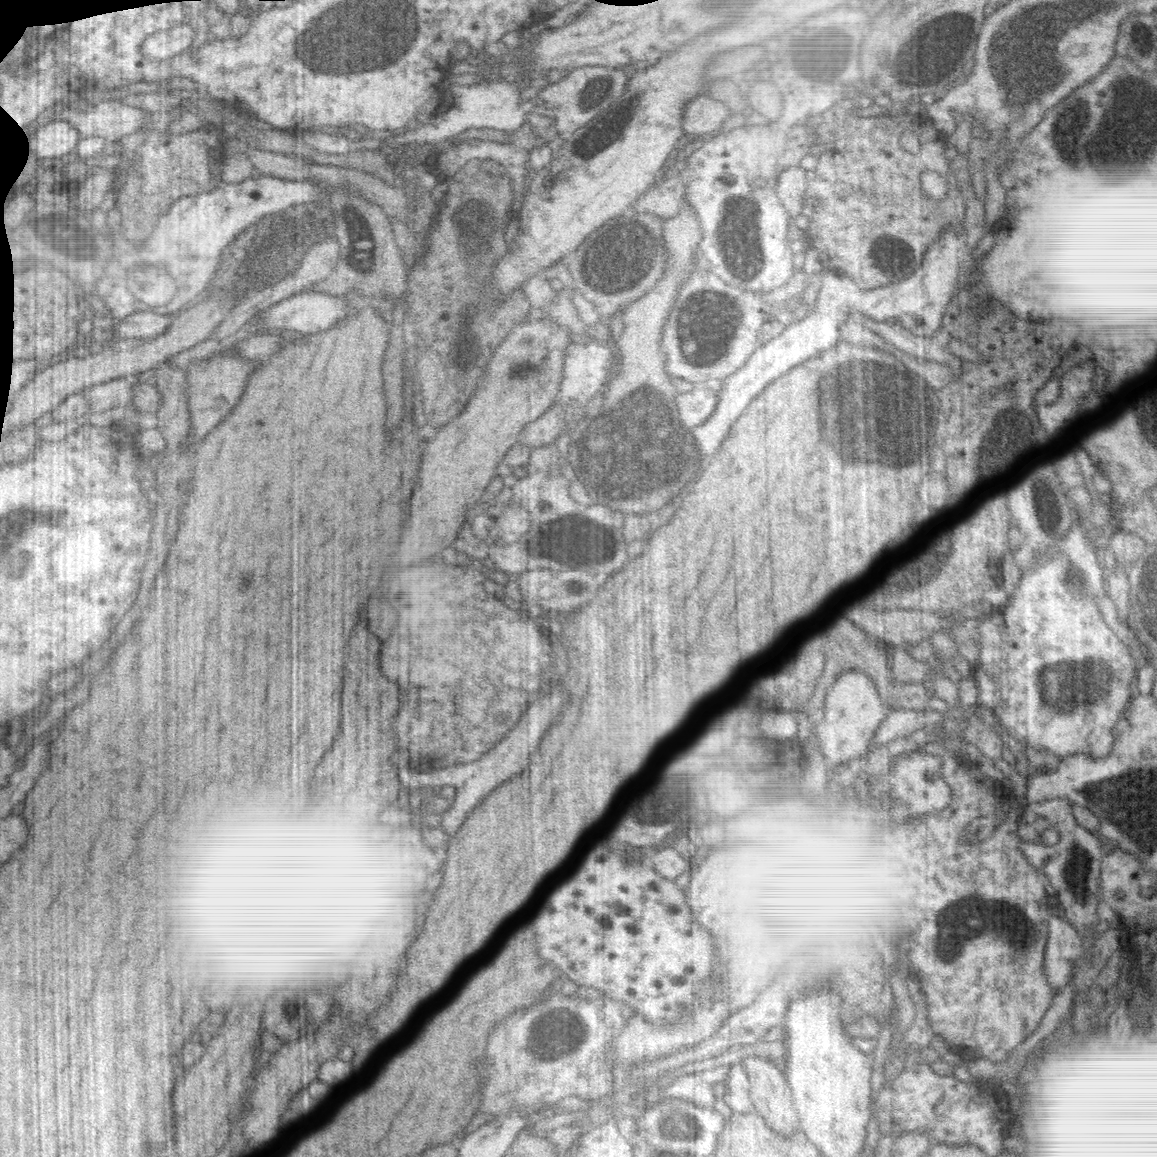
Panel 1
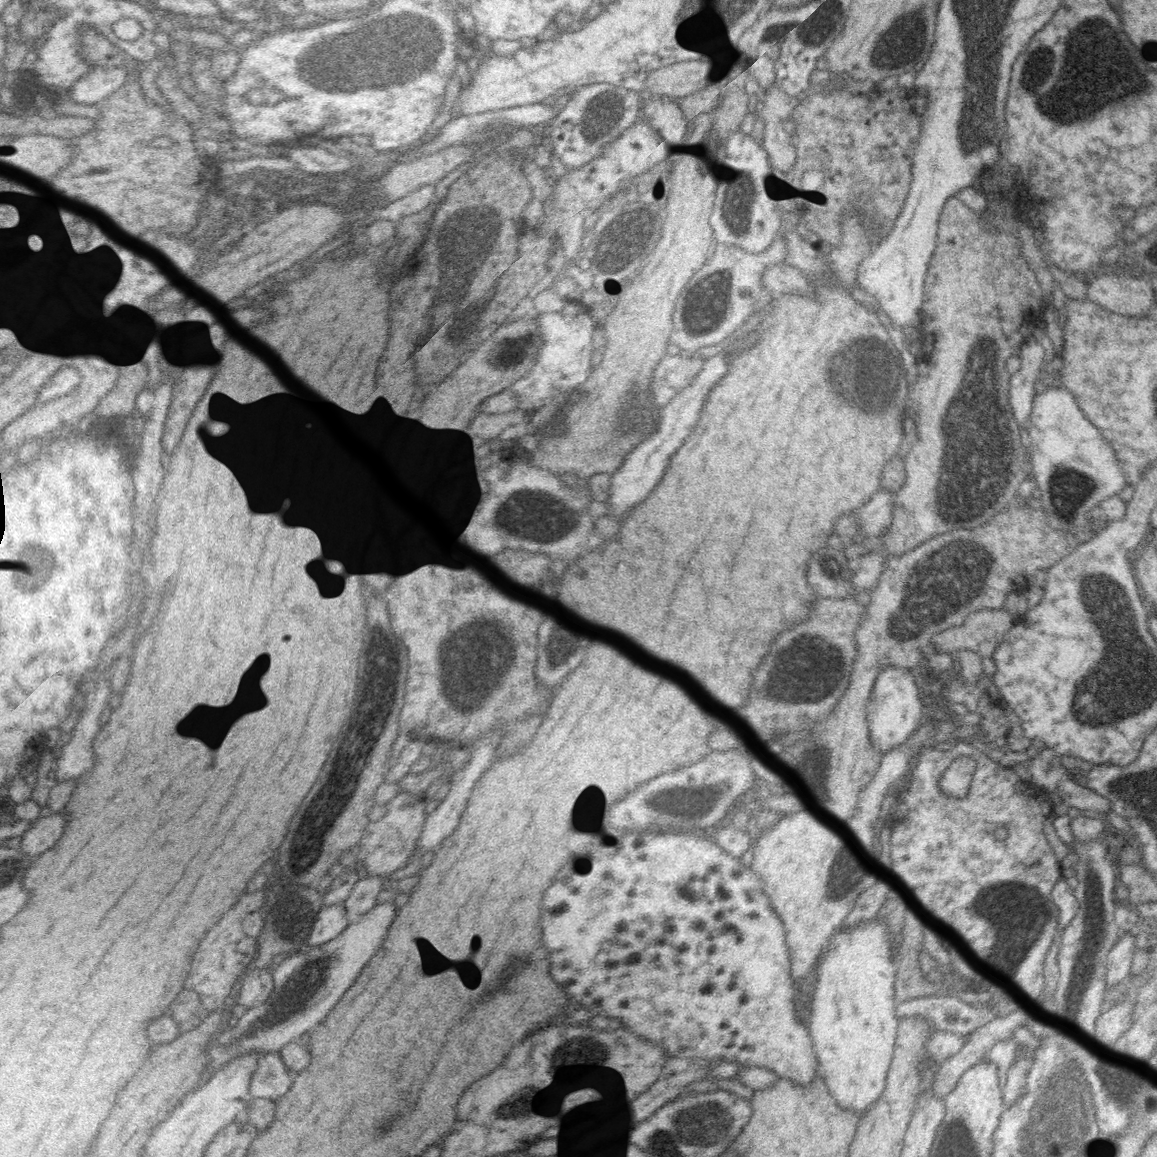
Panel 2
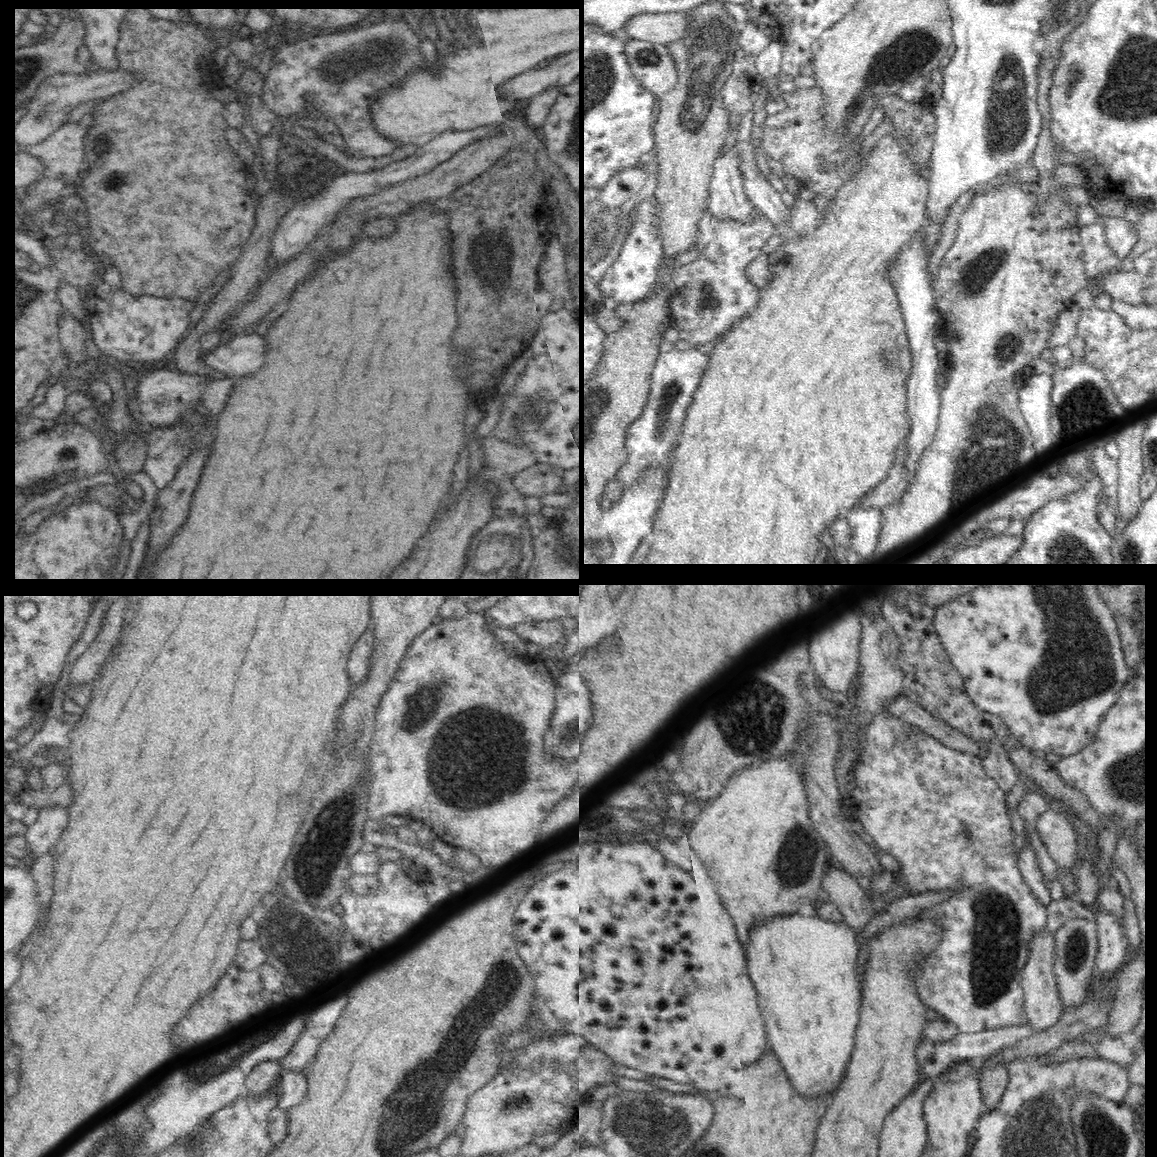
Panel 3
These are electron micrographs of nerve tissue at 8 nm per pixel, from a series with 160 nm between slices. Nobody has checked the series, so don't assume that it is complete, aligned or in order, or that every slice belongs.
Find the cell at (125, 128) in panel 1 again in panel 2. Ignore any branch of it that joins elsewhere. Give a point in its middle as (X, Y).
(36, 158)

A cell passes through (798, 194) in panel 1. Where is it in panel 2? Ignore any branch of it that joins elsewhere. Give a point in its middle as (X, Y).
(777, 106)

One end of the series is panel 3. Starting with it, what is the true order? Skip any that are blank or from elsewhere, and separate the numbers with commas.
3, 2, 1

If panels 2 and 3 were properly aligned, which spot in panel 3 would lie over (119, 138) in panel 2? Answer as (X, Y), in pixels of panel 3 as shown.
(171, 132)

